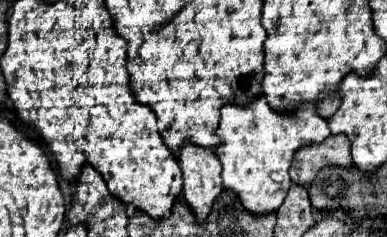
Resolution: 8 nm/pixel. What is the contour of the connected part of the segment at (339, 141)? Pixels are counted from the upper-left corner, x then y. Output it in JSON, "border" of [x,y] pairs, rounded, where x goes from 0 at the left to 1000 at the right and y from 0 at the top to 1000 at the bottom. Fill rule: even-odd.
{"border":[[[855,570],[840,603],[804,603],[798,620],[778,620],[757,662],[752,764],[773,781],[798,781],[814,755],[814,730],[840,696],[886,696],[907,705],[907,603],[891,570]]]}

